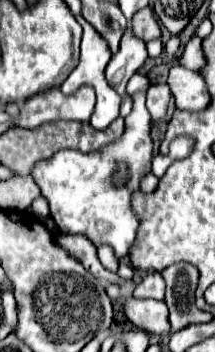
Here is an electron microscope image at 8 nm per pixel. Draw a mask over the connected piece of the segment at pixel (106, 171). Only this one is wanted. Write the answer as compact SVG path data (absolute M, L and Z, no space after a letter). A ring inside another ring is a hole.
M144 91L134 93L132 113L124 119L124 133L118 141L90 153L82 153L76 149L60 149L58 153L54 153L54 157L38 161L38 165L34 165L32 169L32 177L42 189L42 195L50 205L50 217L58 223L58 227L64 233L78 233L88 237L94 247L110 245L118 259L128 257L128 251L134 243L140 221L130 207L130 193L140 189L140 179L150 171L152 159L152 123L150 113L144 105L144 97ZM122 163L128 169L128 177L126 183L116 185L114 173Z

